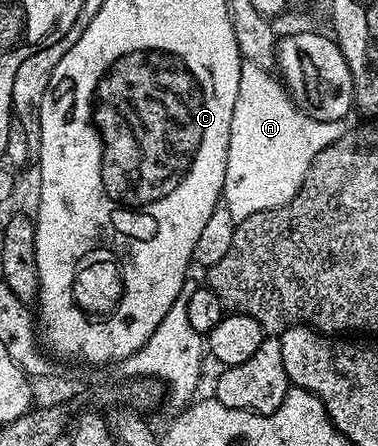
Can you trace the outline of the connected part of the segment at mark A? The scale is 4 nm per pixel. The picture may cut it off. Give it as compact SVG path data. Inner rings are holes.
M251 60L241 61L238 100L234 100L234 116L230 120L230 144L222 205L237 223L246 220L246 216L254 216L254 212L277 210L279 206L285 206L302 188L304 177L318 152L322 152L322 148L330 148L334 140L346 136L346 132L353 130L356 125L357 119L352 116L338 120L314 120L297 108L285 90L283 81L272 70L262 68L262 64L254 64Z

